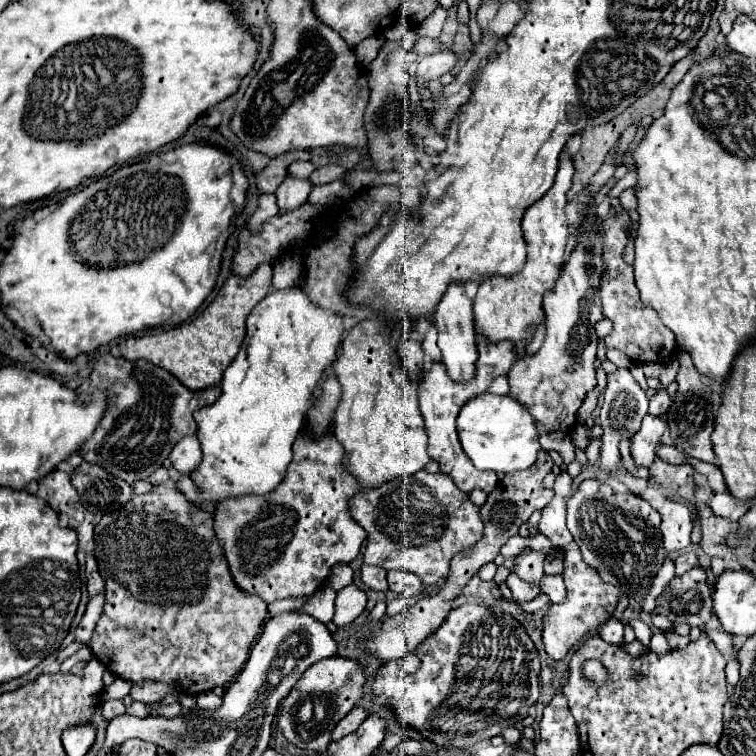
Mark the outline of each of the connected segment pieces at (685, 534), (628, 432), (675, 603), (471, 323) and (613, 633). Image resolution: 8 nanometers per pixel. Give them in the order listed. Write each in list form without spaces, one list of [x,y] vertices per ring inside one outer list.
[[[647,488],[641,494],[643,500],[653,502],[655,508],[661,512],[663,516],[663,524],[661,524],[661,532],[663,532],[663,544],[667,548],[667,552],[679,552],[685,546],[691,544],[691,512],[687,506],[683,506],[681,502],[673,502],[667,500],[659,490],[655,488]]]
[[[617,368],[613,374],[607,376],[607,386],[603,390],[603,406],[599,410],[599,424],[603,428],[601,434],[601,446],[599,446],[599,468],[601,472],[617,472],[619,464],[621,464],[621,452],[619,452],[619,442],[623,438],[631,440],[633,434],[639,432],[641,428],[641,420],[647,414],[649,408],[649,400],[647,394],[639,388],[639,384],[633,380],[629,370]]]
[[[697,566],[689,572],[685,572],[683,576],[675,576],[665,592],[657,598],[657,606],[655,606],[655,612],[657,614],[663,614],[667,616],[673,624],[689,624],[689,626],[703,626],[709,616],[711,616],[711,610],[713,610],[713,590],[707,586],[707,576],[705,576],[705,568]]]
[[[451,282],[441,296],[437,310],[433,314],[433,322],[439,332],[439,348],[443,354],[443,362],[453,380],[469,380],[473,376],[477,350],[475,350],[475,318],[473,318],[473,300],[465,294],[465,286],[461,282]]]
[[[611,618],[611,620],[607,620],[607,622],[601,626],[599,636],[601,636],[605,642],[609,642],[609,644],[621,644],[621,642],[623,642],[623,628],[625,628],[625,626],[623,626],[619,620]]]

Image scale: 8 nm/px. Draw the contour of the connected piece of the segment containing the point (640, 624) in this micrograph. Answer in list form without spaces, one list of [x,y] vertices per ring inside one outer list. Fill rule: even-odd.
[[[632,619],[628,624],[633,628],[636,639],[647,648],[652,637],[650,627],[640,619]]]

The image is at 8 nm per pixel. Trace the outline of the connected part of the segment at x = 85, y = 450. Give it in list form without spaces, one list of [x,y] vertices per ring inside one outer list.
[[[103,354],[77,392],[107,390],[109,406],[99,422],[93,438],[79,450],[83,458],[91,464],[103,466],[109,474],[129,480],[145,480],[151,472],[163,466],[171,448],[185,436],[197,434],[197,422],[193,412],[201,406],[213,404],[221,396],[219,386],[209,386],[205,390],[189,390],[171,372],[149,364],[147,360],[129,362],[125,358],[113,358]]]

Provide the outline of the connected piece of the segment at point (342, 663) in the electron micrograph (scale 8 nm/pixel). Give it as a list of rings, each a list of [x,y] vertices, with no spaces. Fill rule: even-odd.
[[[335,656],[313,664],[297,680],[289,696],[283,698],[277,712],[277,730],[281,730],[283,736],[297,748],[309,752],[327,750],[331,742],[331,730],[343,716],[347,716],[357,706],[357,700],[363,698],[363,686],[365,686],[365,664],[359,660]]]

